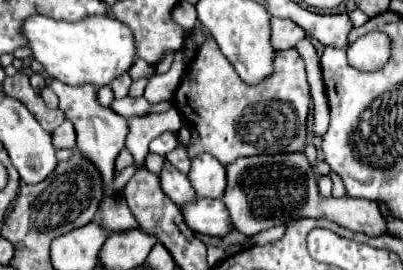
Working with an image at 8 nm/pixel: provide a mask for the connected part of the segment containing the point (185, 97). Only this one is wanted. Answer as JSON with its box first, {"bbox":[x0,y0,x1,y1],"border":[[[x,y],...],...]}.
{"bbox":[173,38,311,166],"border":[[[213,38],[201,46],[173,96],[173,104],[183,118],[195,120],[197,138],[187,146],[189,158],[209,152],[223,166],[229,166],[243,156],[299,152],[305,148],[305,120],[311,102],[305,62],[297,50],[277,52],[275,58],[273,76],[263,84],[249,86],[235,76],[231,62]]]}

